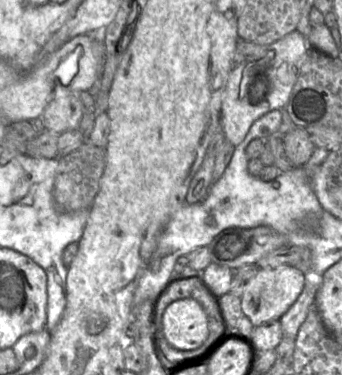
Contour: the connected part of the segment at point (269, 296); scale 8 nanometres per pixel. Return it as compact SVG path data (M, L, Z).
M290 265L259 269L245 283L241 296L243 314L248 317L254 327L272 320L279 320L301 294L306 283L306 273Z

